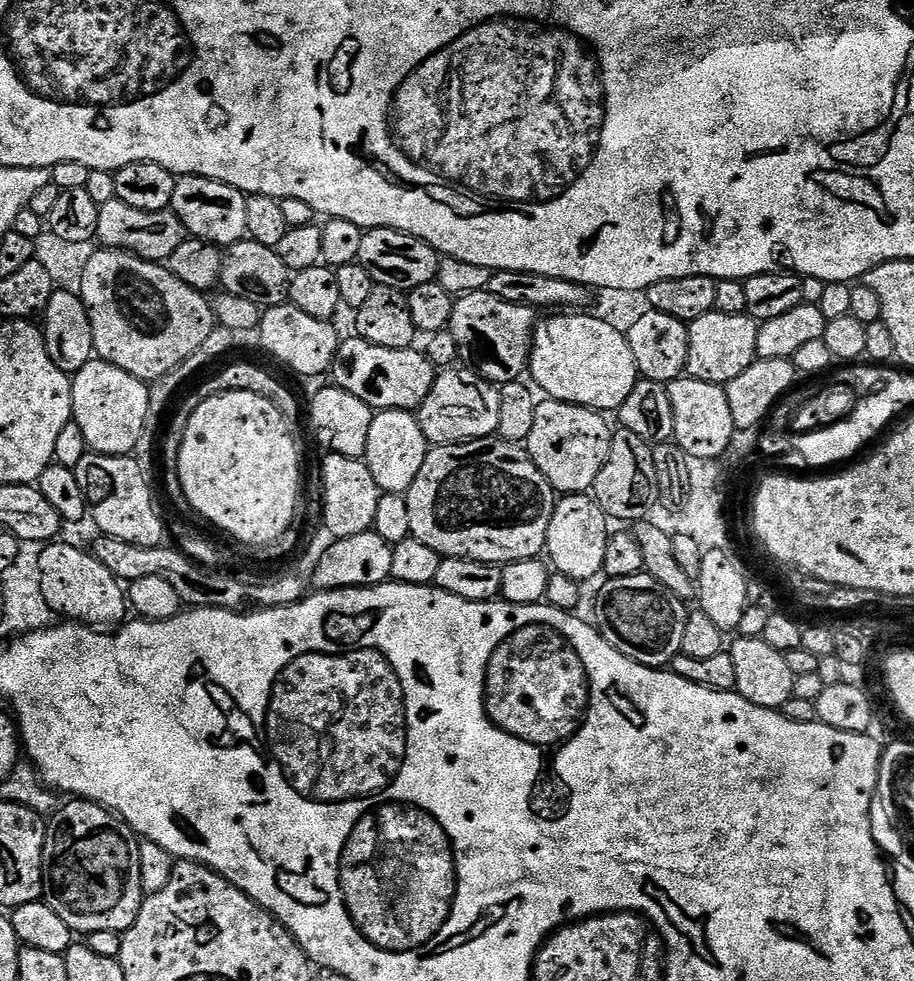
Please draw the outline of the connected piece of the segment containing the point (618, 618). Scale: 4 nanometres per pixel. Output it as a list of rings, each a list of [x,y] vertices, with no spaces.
[[[647,571],[634,574],[630,578],[608,578],[600,588],[600,601],[596,604],[596,617],[594,623],[601,634],[618,650],[618,654],[626,654],[634,662],[651,668],[667,669],[675,656],[682,653],[682,637],[686,635],[686,622],[688,621],[689,605],[679,600],[658,578],[648,575]]]

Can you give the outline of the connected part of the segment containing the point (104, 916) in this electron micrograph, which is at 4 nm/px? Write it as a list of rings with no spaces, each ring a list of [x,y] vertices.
[[[72,798],[67,801],[69,804],[59,809],[51,817],[50,823],[47,825],[46,846],[44,847],[44,867],[46,869],[46,902],[54,910],[54,914],[62,917],[62,922],[66,922],[66,926],[72,928],[73,933],[87,934],[89,932],[97,932],[98,930],[110,930],[111,932],[123,933],[130,926],[134,926],[134,922],[138,918],[140,908],[144,904],[145,894],[142,890],[142,866],[140,865],[140,846],[141,841],[138,839],[135,830],[128,824],[121,821],[115,812],[109,812],[107,808],[103,808],[101,804],[94,804],[91,800],[82,800]]]

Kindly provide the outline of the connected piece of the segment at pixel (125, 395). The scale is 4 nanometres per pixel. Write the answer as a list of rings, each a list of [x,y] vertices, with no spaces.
[[[94,358],[71,377],[72,419],[82,429],[89,449],[107,456],[131,456],[144,433],[150,410],[149,385],[118,370],[110,362]]]

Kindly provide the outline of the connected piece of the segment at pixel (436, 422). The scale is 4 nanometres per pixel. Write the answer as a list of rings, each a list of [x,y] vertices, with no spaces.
[[[467,366],[445,368],[439,373],[430,390],[426,394],[426,402],[418,409],[418,419],[422,426],[422,434],[426,434],[429,445],[464,444],[467,440],[487,440],[498,433],[498,406],[500,405],[500,390],[497,385],[483,380],[477,372]]]

